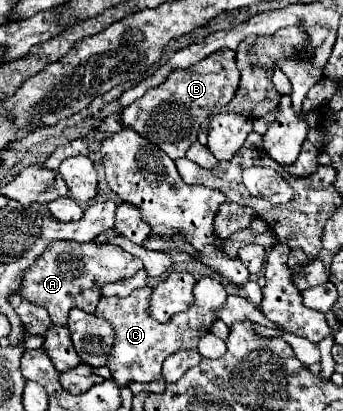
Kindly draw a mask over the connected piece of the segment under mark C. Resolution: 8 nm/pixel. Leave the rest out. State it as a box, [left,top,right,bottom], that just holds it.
[95,277,227,387]

